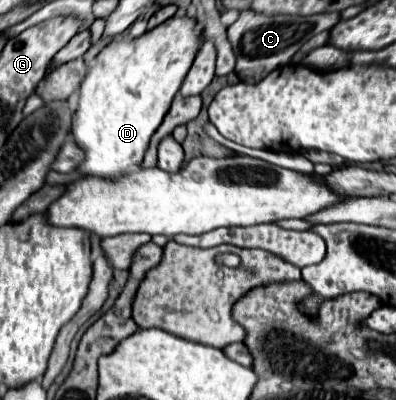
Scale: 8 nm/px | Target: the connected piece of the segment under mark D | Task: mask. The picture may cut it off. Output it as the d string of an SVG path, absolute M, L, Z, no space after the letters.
M173 16L171 20L161 22L157 28L145 32L139 38L111 40L97 54L95 66L87 72L85 80L81 82L81 98L71 128L75 142L85 150L85 162L79 166L83 174L117 178L125 174L129 166L139 166L143 162L143 154L149 146L149 140L153 132L161 126L171 106L171 100L179 92L201 44L203 30L197 26L197 20L193 16Z

